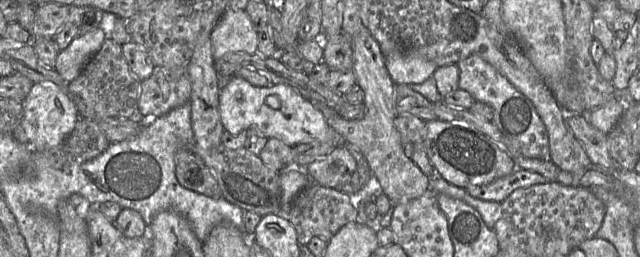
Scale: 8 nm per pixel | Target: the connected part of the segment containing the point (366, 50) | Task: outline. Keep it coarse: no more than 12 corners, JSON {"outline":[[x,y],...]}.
{"outline":[[366,27],[350,41],[364,117],[314,104],[361,151],[380,192],[421,197],[430,177],[404,152],[395,84]]}

